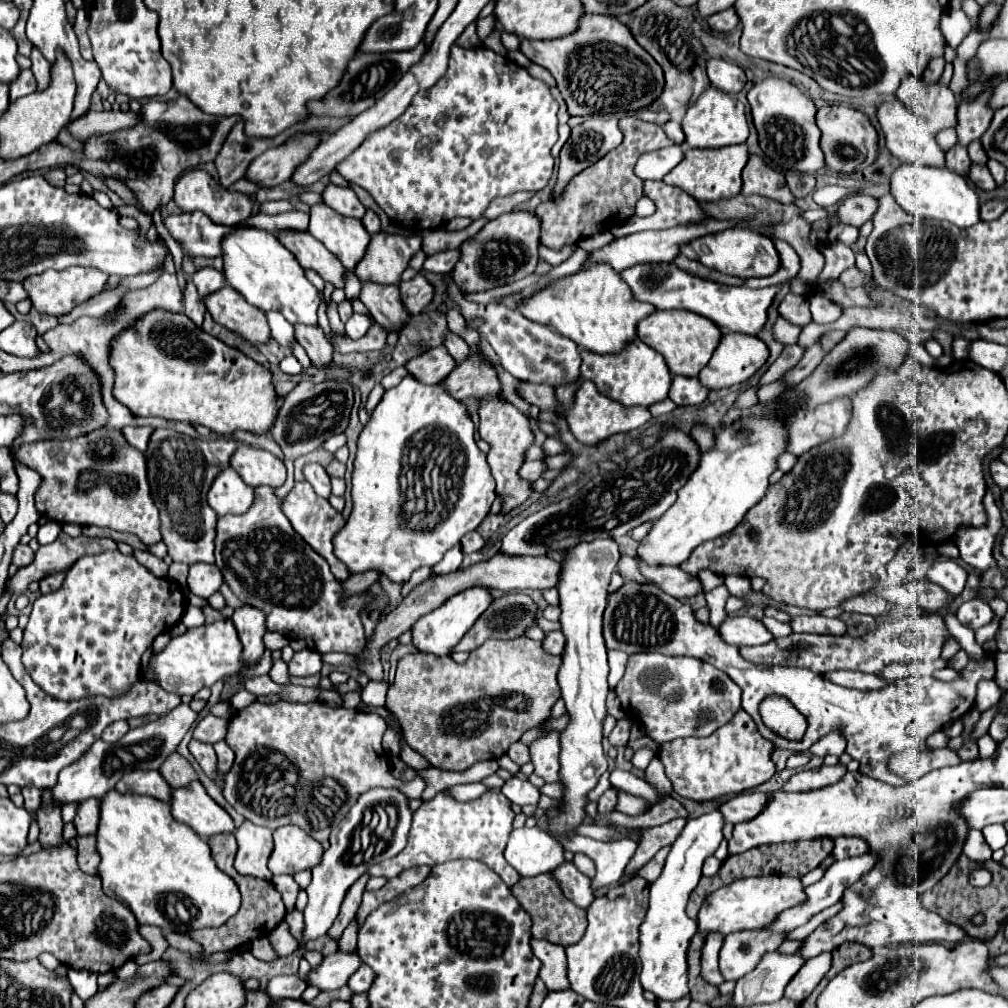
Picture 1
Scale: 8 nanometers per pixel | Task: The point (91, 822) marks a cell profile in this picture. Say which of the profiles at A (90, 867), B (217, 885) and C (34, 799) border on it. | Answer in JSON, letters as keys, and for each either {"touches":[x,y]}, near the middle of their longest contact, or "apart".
{"A":{"touches":[85,835]},"B":{"touches":[98,817]},"C":"apart"}

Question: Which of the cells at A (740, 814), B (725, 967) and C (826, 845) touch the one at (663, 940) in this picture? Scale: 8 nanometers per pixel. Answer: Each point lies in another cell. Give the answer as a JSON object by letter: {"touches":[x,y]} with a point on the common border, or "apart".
{"A":{"touches":[722,815]},"B":"apart","C":{"touches":[688,899]}}

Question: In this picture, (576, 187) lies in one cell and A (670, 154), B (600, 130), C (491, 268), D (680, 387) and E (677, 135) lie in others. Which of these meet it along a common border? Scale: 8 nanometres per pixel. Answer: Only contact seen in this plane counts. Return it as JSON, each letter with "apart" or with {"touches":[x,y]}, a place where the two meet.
{"A":{"touches":[643,154]},"B":{"touches":[591,164]},"C":{"touches":[540,225]},"D":"apart","E":{"touches":[666,135]}}

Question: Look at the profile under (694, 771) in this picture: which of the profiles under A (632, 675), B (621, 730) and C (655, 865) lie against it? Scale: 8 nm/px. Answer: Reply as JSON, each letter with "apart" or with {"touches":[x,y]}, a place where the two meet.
{"A":{"touches":[699,737]},"B":"apart","C":"apart"}

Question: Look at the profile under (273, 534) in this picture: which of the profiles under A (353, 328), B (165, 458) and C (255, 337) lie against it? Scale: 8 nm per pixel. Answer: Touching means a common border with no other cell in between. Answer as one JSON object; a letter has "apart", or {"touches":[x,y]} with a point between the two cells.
{"A":"apart","B":{"touches":[214,539]},"C":"apart"}

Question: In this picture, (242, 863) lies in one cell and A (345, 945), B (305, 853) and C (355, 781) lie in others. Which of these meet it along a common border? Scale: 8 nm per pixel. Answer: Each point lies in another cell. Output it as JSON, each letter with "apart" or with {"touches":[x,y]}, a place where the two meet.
{"A":"apart","B":{"touches":[270,855]},"C":{"touches":[260,825]}}

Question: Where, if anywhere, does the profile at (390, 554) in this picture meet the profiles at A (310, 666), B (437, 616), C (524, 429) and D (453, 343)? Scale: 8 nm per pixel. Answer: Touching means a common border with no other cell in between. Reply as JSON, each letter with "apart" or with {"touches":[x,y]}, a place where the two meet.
{"A":"apart","B":"apart","C":{"touches":[492,474]},"D":"apart"}

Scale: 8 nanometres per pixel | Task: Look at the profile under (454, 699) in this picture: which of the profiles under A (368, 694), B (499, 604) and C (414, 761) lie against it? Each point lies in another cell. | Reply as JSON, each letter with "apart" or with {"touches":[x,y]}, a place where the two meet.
{"A":{"touches":[386,693]},"B":{"touches":[496,638]},"C":{"touches":[414,749]}}

